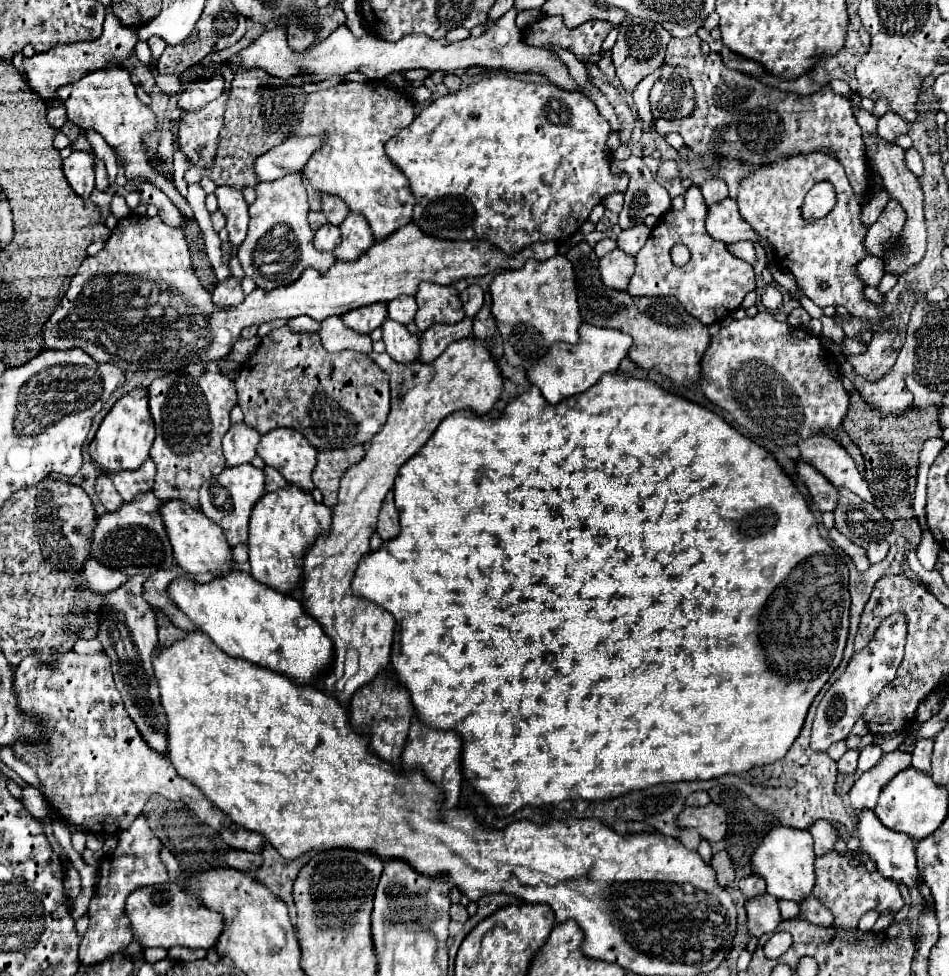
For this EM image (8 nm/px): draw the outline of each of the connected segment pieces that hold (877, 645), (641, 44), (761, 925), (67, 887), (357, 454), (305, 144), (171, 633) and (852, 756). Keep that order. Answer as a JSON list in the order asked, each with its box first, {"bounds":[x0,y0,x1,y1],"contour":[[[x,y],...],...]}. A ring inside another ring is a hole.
[{"bounds":[810,613,907,751],"contour":[[[903,613],[888,616],[877,629],[873,639],[862,649],[852,655],[844,673],[830,685],[828,693],[820,701],[812,727],[810,747],[814,751],[826,751],[832,743],[846,739],[852,731],[852,725],[862,717],[866,705],[876,699],[876,695],[896,677],[896,669],[904,653],[904,635],[907,633],[906,618]]]},{"bounds":[612,17,672,93],"contour":[[[628,17],[628,21],[620,25],[618,41],[612,47],[612,61],[616,65],[616,75],[618,75],[620,83],[624,85],[626,93],[632,93],[636,89],[636,85],[650,71],[658,69],[658,65],[664,63],[664,53],[666,53],[670,39],[672,39],[672,35],[668,31],[664,31],[658,23],[638,21],[638,17]]]},{"bounds":[746,893,782,937],"contour":[[[768,893],[766,897],[756,897],[754,901],[746,901],[746,913],[748,913],[748,933],[752,937],[762,937],[766,933],[772,933],[782,921],[776,897]]]},{"bounds":[64,867,80,899],"contour":[[[70,867],[66,871],[66,879],[64,879],[64,893],[68,895],[68,899],[74,899],[80,891],[80,875],[74,867]]]},{"bounds":[312,445,364,507],"contour":[[[354,445],[348,449],[318,451],[318,461],[316,461],[316,467],[312,471],[312,481],[314,481],[314,487],[322,491],[324,505],[332,507],[336,503],[342,473],[350,465],[358,463],[362,457],[364,457],[362,445]]]},{"bounds":[254,137,322,181],"contour":[[[320,137],[284,141],[254,161],[254,173],[260,181],[274,181],[286,173],[300,173],[318,145],[322,145]]]},{"bounds":[156,613,182,647],"contour":[[[156,613],[156,617],[158,617],[158,639],[160,639],[162,647],[172,645],[174,639],[180,639],[182,631],[178,627],[174,627],[162,613]]]},{"bounds":[838,749,858,773],"contour":[[[848,749],[840,761],[838,761],[838,771],[842,773],[854,773],[856,771],[856,759],[858,759],[858,751],[856,749]]]}]

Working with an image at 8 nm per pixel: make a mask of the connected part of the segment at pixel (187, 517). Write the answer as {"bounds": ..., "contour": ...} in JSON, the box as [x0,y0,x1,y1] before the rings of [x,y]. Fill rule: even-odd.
{"bounds":[160,499,232,575],"contour":[[[168,499],[160,503],[160,515],[166,525],[166,533],[172,543],[172,549],[174,549],[174,559],[184,571],[192,575],[206,573],[206,571],[214,571],[216,575],[226,575],[232,569],[228,565],[232,559],[232,549],[222,529],[214,521],[210,521],[200,509],[194,509],[182,499]]]}

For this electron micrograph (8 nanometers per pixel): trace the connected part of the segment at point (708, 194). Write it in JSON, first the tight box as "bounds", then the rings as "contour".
{"bounds":[700,179,728,205],"contour":[[[708,179],[700,189],[706,205],[718,205],[718,201],[728,197],[728,187],[722,179]]]}

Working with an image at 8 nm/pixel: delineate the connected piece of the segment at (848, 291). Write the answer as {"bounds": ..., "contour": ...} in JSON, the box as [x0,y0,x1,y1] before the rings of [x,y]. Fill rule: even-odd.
{"bounds":[738,153,890,329],"contour":[[[808,153],[760,167],[750,177],[742,179],[738,189],[738,207],[752,229],[756,229],[776,247],[778,267],[790,271],[802,287],[804,295],[810,297],[818,307],[842,305],[850,315],[876,321],[878,327],[884,329],[890,327],[890,323],[882,319],[884,313],[880,313],[870,301],[864,299],[864,285],[854,275],[854,265],[868,255],[862,245],[866,229],[860,221],[862,205],[850,187],[842,163],[824,153]],[[818,181],[830,181],[836,189],[838,201],[826,217],[806,221],[802,217],[802,203],[806,193]],[[820,283],[828,283],[830,291],[822,291]]]}

